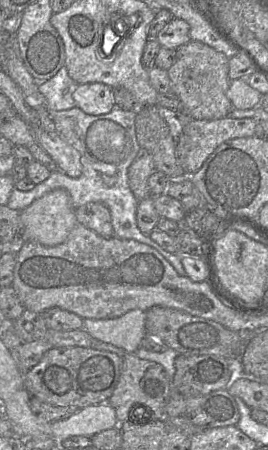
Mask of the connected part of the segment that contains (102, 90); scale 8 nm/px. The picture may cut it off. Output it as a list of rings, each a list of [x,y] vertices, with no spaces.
[[[103,83],[79,84],[73,93],[76,106],[89,115],[109,113],[115,106],[113,89]]]

